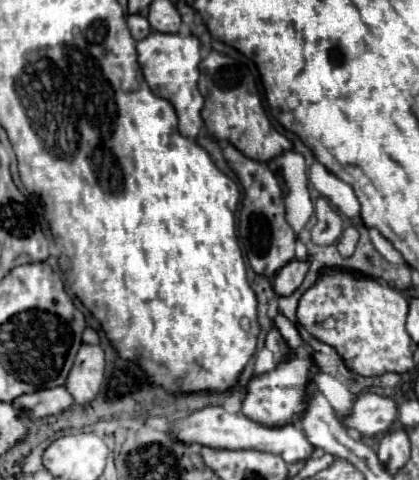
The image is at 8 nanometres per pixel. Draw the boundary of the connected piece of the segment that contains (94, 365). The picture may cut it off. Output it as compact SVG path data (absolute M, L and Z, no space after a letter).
M81 345L75 365L67 377L65 387L73 393L75 403L91 401L105 377L105 351L101 345Z

